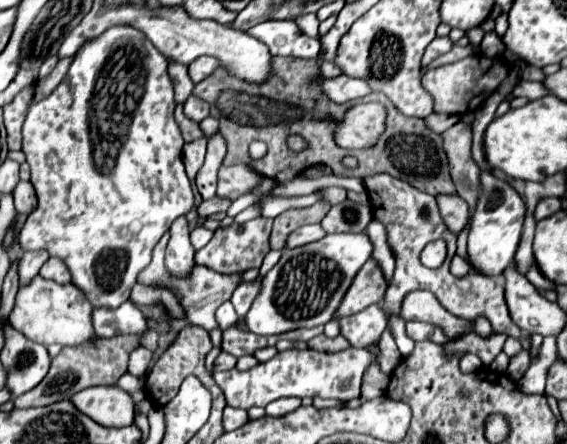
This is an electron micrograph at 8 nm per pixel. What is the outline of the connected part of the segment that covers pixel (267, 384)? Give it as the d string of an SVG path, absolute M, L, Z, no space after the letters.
M350 347L338 353L322 353L314 349L292 349L280 351L274 359L266 363L258 363L248 371L224 371L214 373L214 381L224 391L230 407L250 409L250 407L266 407L270 401L280 397L328 397L328 399L354 399L360 395L362 375L366 367L372 363L374 355L366 353L366 349Z

